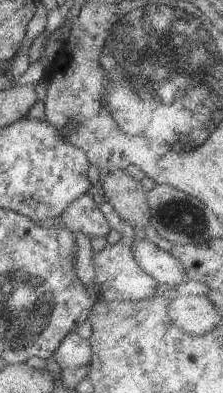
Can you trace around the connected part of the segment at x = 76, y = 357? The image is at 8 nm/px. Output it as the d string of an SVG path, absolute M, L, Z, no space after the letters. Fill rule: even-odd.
M74 331L60 342L52 358L61 370L72 370L76 366L88 366L91 347L88 341Z

